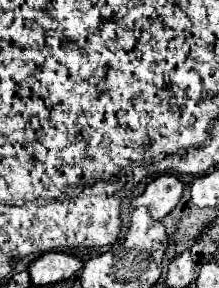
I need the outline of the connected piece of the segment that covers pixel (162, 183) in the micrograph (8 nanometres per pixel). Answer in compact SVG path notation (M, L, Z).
M159 175L147 185L143 195L133 201L133 207L145 205L151 211L153 219L163 219L179 205L183 187L183 181L179 181L175 175Z

